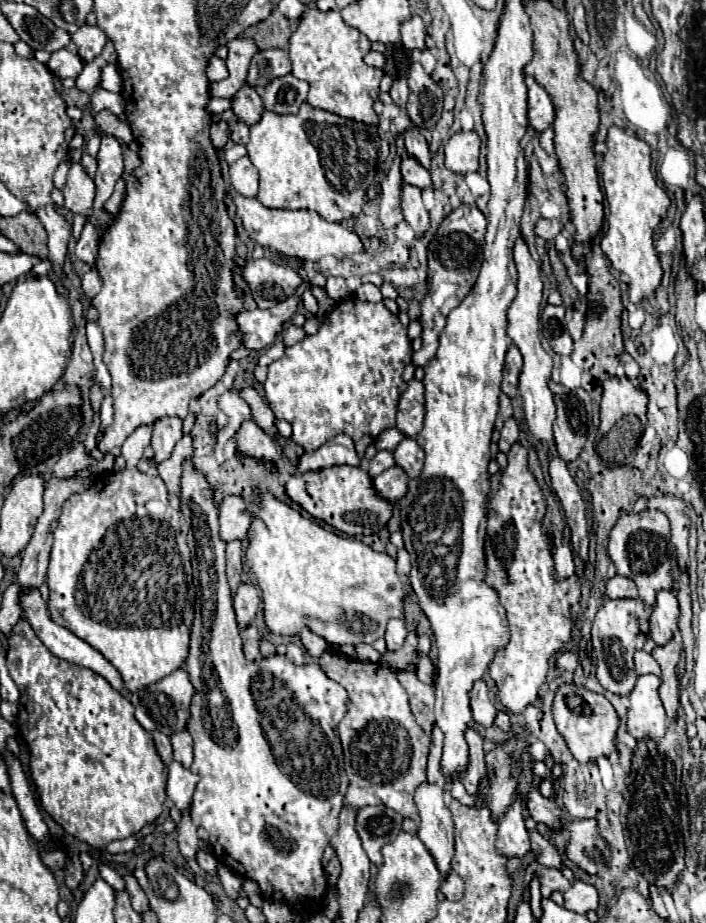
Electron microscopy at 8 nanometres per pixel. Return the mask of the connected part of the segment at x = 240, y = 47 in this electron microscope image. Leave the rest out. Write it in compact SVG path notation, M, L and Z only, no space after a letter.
M235 38L227 44L229 56L227 56L227 68L229 68L229 78L223 82L211 84L211 96L215 98L231 98L239 88L245 84L249 62L253 54L257 54L257 46L249 38Z

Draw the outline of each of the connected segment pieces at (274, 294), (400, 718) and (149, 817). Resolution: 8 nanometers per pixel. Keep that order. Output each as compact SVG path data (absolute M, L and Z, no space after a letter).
M269 258L249 260L245 264L243 278L247 280L259 308L271 308L277 302L287 300L303 282L293 268Z
M327 650L319 658L319 664L329 678L349 692L351 700L349 712L337 728L343 742L345 772L349 778L345 802L355 808L387 806L401 816L419 822L413 794L417 786L427 780L425 770L431 738L415 722L405 688L383 662L361 662Z
M23 618L15 624L9 640L7 640L7 668L9 668L9 674L13 678L13 682L17 684L19 692L21 692L21 698L17 702L17 708L19 708L19 714L17 714L17 728L19 728L19 734L23 736L23 740L27 742L29 746L29 768L31 768L31 780L33 780L33 786L35 786L35 792L39 796L39 804L41 808L53 816L53 820L65 828L65 832L69 832L71 836L95 846L95 848L105 848L109 842L113 840L123 840L135 832L139 832L145 824L151 824L163 810L163 804L165 804L165 766L155 750L155 744L153 744L153 738L149 732L143 732L143 728L139 728L139 722L135 720L133 712L133 704L121 696L117 690L111 688L111 684L95 674L93 670L89 668L83 668L83 666L77 666L77 664L71 664L71 662L65 662L61 658L55 658L47 648L45 644L35 636L31 624Z

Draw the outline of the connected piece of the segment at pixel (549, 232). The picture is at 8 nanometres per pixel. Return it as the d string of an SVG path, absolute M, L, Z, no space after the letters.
M539 218L537 226L535 226L535 232L537 236L541 236L543 240L553 240L559 232L563 230L563 224L555 218L555 220L545 220L545 218Z

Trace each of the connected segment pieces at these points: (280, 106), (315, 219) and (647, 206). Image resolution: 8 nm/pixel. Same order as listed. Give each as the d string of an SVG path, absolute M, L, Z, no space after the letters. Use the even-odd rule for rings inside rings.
M287 74L271 80L265 86L261 98L265 110L271 110L275 114L295 114L299 112L299 106L307 100L307 92L309 92L309 84L305 80Z
M235 196L235 206L237 206L237 216L243 220L247 234L257 244L261 244L273 252L279 252L283 256L317 262L319 258L329 256L329 254L335 256L337 260L343 260L343 258L363 252L363 242L357 232L349 230L347 226L343 226L339 222L327 222L317 212L265 208L263 204L259 204L257 198L245 198L245 196Z
M611 126L607 134L607 146L609 150L603 156L601 176L605 198L609 202L609 214L601 248L611 260L611 266L629 276L629 300L639 304L641 300L651 298L661 284L663 268L659 262L659 252L655 250L653 234L667 216L671 200L667 192L657 186L657 180L651 174L651 148L647 142L627 134L623 128Z

